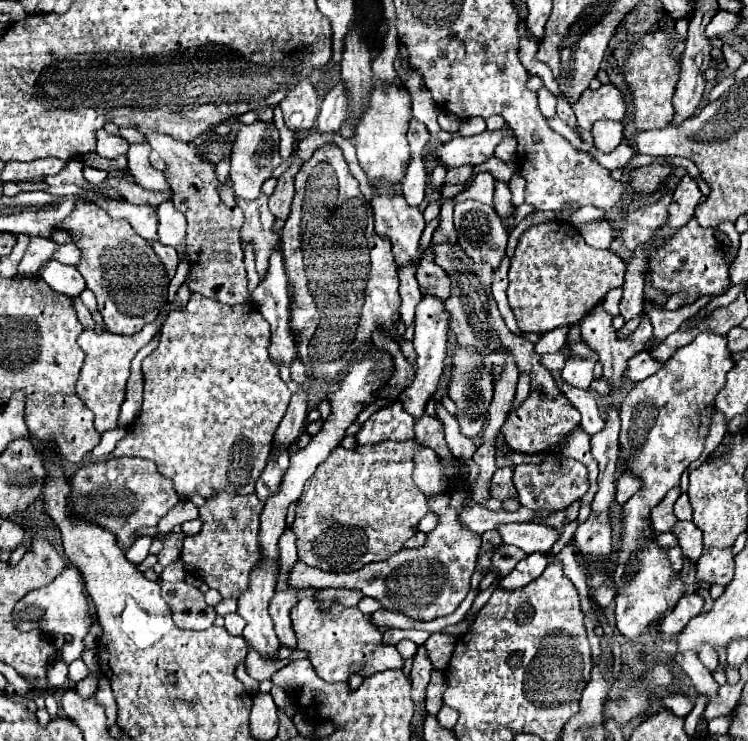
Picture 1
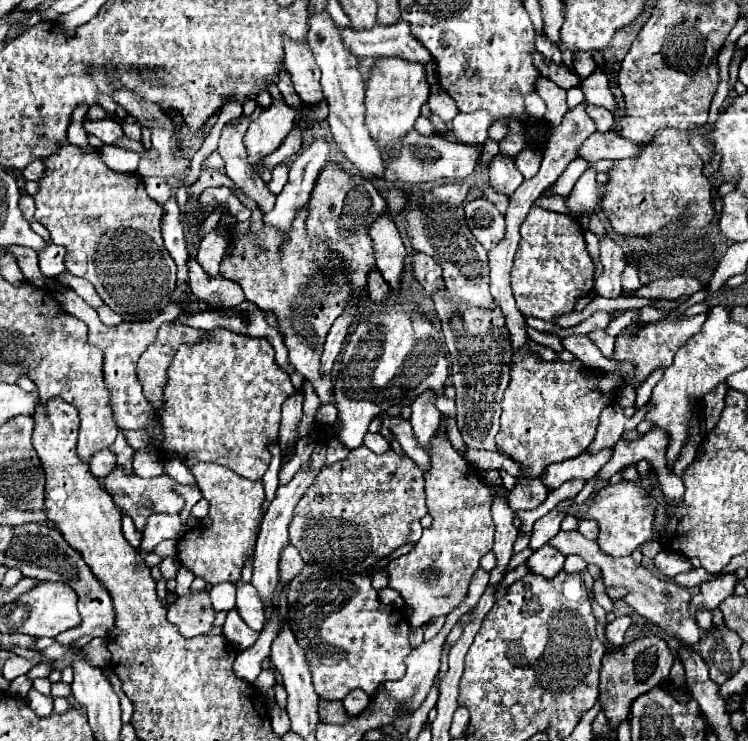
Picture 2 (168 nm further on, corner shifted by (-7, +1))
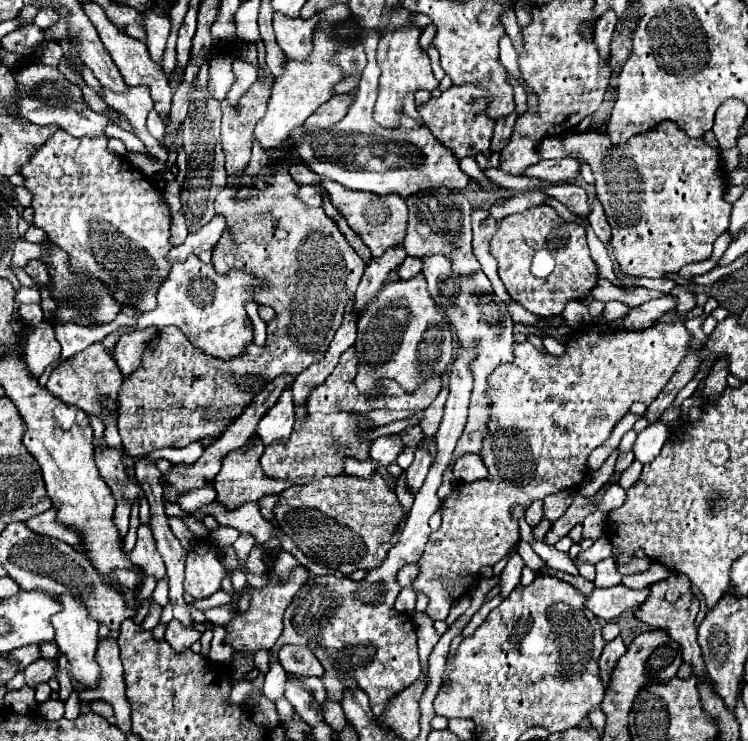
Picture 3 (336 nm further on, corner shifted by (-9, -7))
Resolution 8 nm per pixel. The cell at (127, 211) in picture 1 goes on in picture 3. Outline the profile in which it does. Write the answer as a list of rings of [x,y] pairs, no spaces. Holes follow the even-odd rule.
[[[187,257],[185,261],[175,261],[169,277],[159,289],[159,305],[157,309],[142,313],[139,316],[121,313],[113,323],[103,325],[85,325],[85,337],[89,341],[101,341],[107,333],[113,333],[121,327],[134,327],[145,329],[145,327],[167,327],[175,325],[179,327],[193,345],[197,345],[207,355],[219,357],[219,359],[231,359],[243,353],[245,345],[253,339],[253,329],[245,327],[245,303],[253,299],[247,289],[251,285],[257,285],[251,275],[243,271],[229,271],[227,275],[215,273],[213,265],[205,265],[197,257]]]

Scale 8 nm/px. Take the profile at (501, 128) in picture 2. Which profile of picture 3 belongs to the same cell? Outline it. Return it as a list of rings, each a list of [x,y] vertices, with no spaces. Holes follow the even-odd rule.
[[[663,121],[659,123],[651,133],[645,133],[645,135],[633,136],[633,139],[629,139],[627,143],[621,143],[621,145],[611,145],[607,135],[601,133],[601,131],[585,131],[585,133],[577,133],[577,131],[563,131],[561,135],[553,135],[549,139],[541,139],[541,145],[537,145],[537,155],[541,155],[541,159],[561,159],[561,157],[569,157],[571,153],[577,153],[581,157],[585,157],[593,169],[593,175],[595,175],[595,183],[597,183],[597,199],[599,203],[603,205],[605,209],[605,215],[607,215],[607,221],[611,225],[611,247],[613,247],[613,255],[615,255],[615,261],[621,269],[621,273],[625,275],[631,275],[631,277],[663,277],[665,273],[669,275],[675,275],[683,265],[687,263],[697,263],[697,261],[705,261],[711,257],[711,251],[713,251],[713,241],[727,231],[729,227],[729,215],[731,215],[731,205],[723,199],[723,193],[727,189],[727,179],[723,177],[723,167],[721,167],[721,161],[719,161],[719,153],[713,151],[709,145],[703,143],[703,139],[691,139],[687,137],[683,131],[679,131],[679,127],[673,123],[673,121]]]

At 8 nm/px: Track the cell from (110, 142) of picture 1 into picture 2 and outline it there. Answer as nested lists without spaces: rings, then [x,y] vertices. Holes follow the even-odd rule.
[[[85,117],[83,127],[85,127],[87,133],[99,137],[105,145],[113,145],[119,137],[123,137],[121,125],[117,121],[113,121],[113,119],[95,119],[93,121],[93,119]]]

